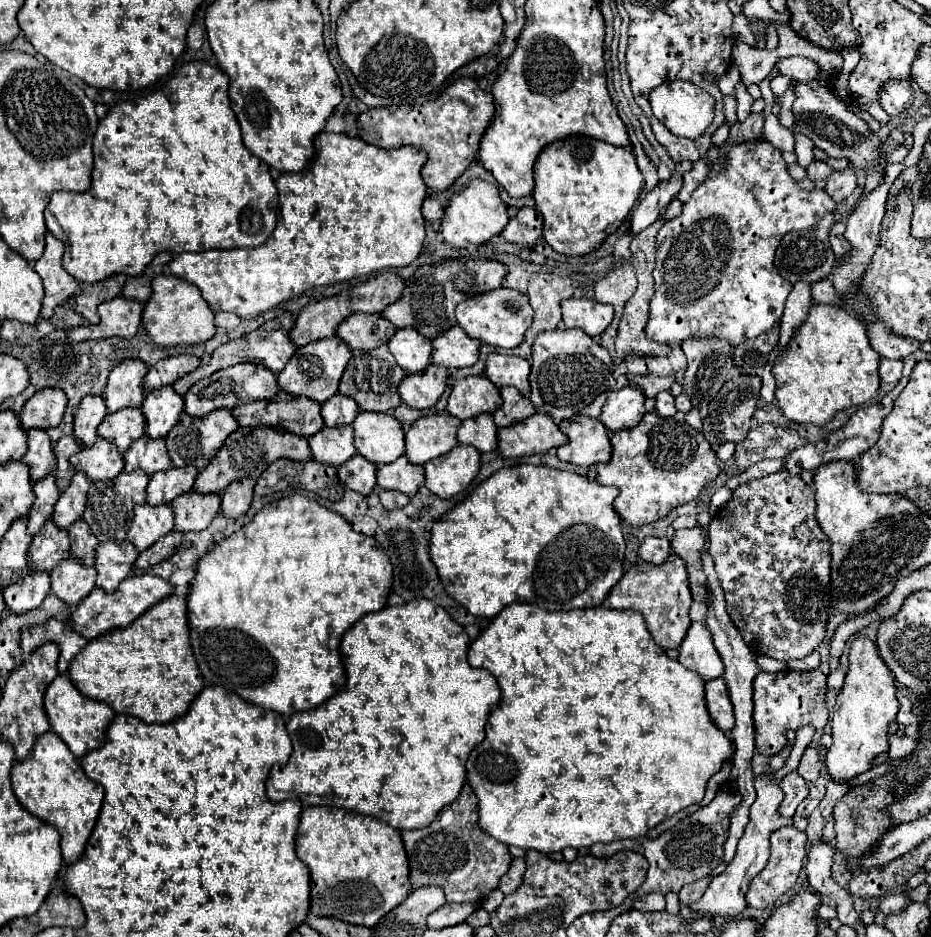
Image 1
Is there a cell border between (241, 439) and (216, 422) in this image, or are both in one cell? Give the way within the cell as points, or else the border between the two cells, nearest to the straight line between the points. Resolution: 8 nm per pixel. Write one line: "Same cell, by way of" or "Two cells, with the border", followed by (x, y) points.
Two cells, with the border (198, 470), (206, 467), (211, 462), (211, 459), (215, 458), (217, 451), (223, 446), (227, 437), (237, 431), (240, 426)

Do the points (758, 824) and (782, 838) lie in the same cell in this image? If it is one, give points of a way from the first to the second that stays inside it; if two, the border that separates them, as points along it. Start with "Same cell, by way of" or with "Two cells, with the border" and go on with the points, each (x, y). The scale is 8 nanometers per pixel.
Two cells, with the border (748, 906), (746, 894), (749, 890), (749, 885), (765, 869), (769, 862), (771, 833), (781, 827), (794, 826)

